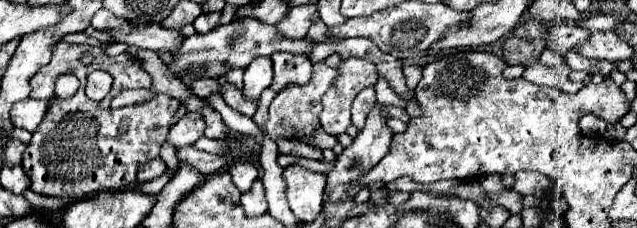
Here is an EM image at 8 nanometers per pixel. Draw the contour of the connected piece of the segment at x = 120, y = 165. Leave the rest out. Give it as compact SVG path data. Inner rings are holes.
M65 41L55 43L51 61L47 65L43 65L33 75L33 79L31 79L31 87L33 87L31 89L31 97L35 97L35 99L51 99L53 87L55 87L55 77L61 75L61 73L75 73L79 77L79 81L81 81L81 87L79 87L79 91L73 97L59 99L59 101L55 101L51 105L51 109L47 111L45 119L41 121L41 125L37 127L37 131L33 133L33 139L31 139L31 143L27 145L27 149L23 153L23 167L25 167L27 177L31 179L31 189L35 193L49 195L49 197L83 199L87 195L101 193L101 191L119 191L119 189L133 187L135 179L137 179L139 165L151 161L155 157L159 157L159 149L165 143L167 133L169 133L169 121L171 121L171 117L179 109L179 99L163 95L163 93L153 93L153 97L149 101L141 103L141 105L127 105L127 107L121 107L117 111L111 111L109 103L111 103L111 99L117 93L121 93L125 89L151 89L151 77L149 77L149 73L141 67L139 61L129 59L129 57L125 59L125 55L117 57L117 59L111 59L101 49L93 49L89 45L69 45ZM85 51L89 51L89 53L95 55L93 65L89 65L89 67L85 67L85 65L79 63L79 55L85 53ZM95 69L107 71L113 77L113 89L111 89L111 93L103 101L91 101L85 95L87 75L91 71L95 71Z

